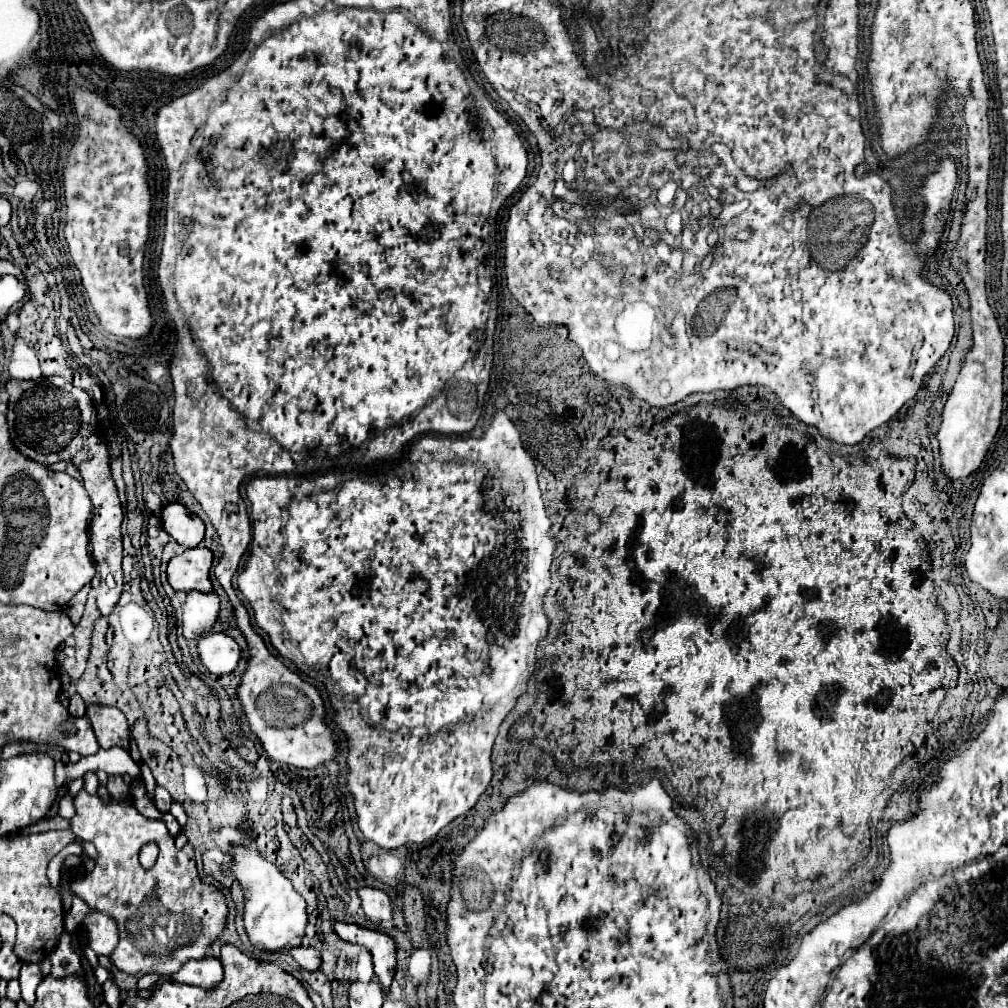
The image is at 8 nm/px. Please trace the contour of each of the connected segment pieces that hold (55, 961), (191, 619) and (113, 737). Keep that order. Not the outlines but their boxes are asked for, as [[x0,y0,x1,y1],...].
[[49,931,83,977],[183,591,221,639],[87,705,129,749]]

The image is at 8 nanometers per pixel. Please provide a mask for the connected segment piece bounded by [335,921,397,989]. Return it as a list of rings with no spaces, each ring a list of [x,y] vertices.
[[[335,921],[335,933],[345,941],[351,941],[369,949],[373,957],[375,975],[379,983],[385,989],[389,989],[393,975],[395,975],[395,959],[397,959],[397,947],[395,947],[393,937],[359,927],[355,923],[347,923],[347,921]]]

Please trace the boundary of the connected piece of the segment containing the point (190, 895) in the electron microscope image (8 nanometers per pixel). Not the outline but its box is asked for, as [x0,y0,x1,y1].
[71,791,229,977]

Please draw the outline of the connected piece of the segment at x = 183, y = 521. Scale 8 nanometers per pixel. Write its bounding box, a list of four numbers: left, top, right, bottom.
[161,503,205,547]

